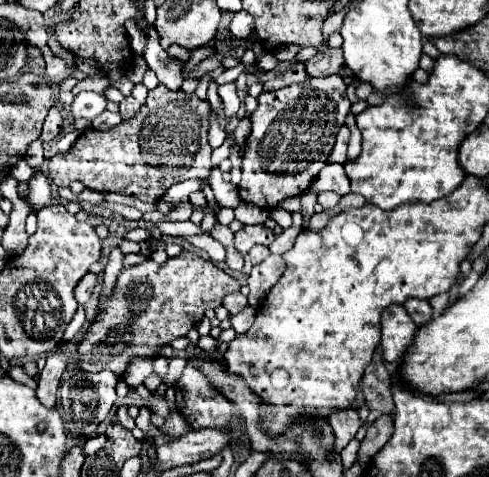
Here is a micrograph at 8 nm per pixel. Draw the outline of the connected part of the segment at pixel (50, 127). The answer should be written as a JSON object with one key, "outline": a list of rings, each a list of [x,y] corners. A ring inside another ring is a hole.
{"outline":[[[50,109],[40,139],[42,139],[44,143],[48,143],[48,141],[52,141],[52,139],[60,133],[60,129],[62,129],[62,115],[60,115],[58,109]]]}

